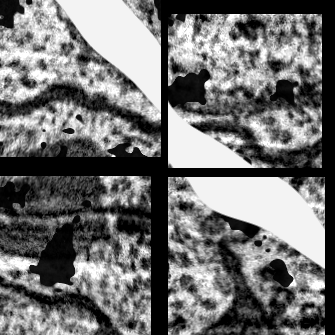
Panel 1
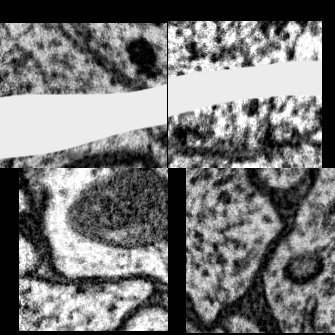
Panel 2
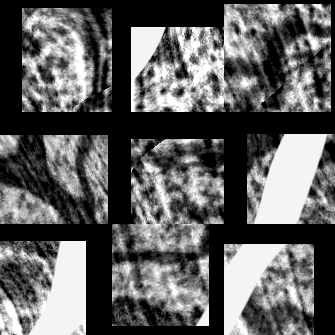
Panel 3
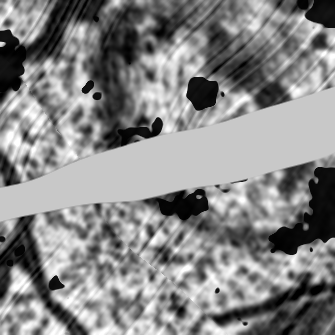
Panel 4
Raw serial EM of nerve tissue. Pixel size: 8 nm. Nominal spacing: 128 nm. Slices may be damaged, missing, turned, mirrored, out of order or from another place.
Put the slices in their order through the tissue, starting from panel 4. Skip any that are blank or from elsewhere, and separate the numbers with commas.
4, 3, 1, 2

